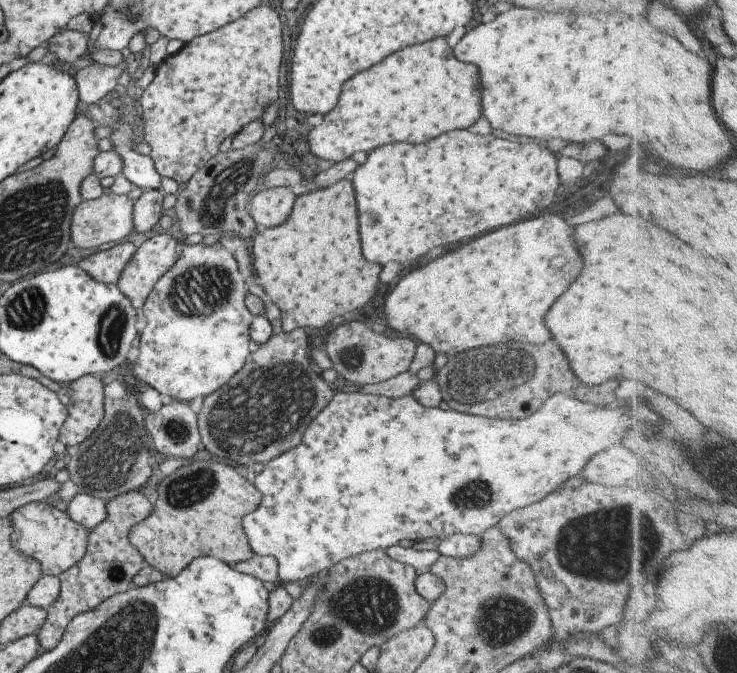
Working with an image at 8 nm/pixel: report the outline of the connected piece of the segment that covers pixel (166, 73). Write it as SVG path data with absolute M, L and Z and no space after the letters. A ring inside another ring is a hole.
M263 4L263 6L257 6L249 10L249 12L243 14L239 19L218 30L193 38L190 42L185 43L175 54L167 55L167 57L156 66L155 76L153 76L153 80L151 80L145 90L136 92L140 106L139 116L143 123L142 139L151 149L148 157L157 174L161 177L170 178L177 184L185 184L201 166L206 166L207 162L218 154L219 145L225 138L229 138L229 136L234 137L244 126L247 126L249 122L261 118L263 112L265 112L265 108L267 108L273 100L277 100L277 80L279 80L278 75L279 66L281 64L281 54L283 54L283 44L281 40L279 16L277 16L277 12L275 12L271 6L265 6L265 4Z

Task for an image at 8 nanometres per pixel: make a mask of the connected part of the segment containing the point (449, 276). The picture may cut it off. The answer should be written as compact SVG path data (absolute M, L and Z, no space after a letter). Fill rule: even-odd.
M541 216L539 220L527 220L497 228L485 236L479 236L461 248L447 252L431 260L421 268L409 270L397 280L389 296L385 298L385 326L397 334L405 334L415 343L427 344L434 353L447 357L469 350L497 344L497 342L525 342L543 344L549 340L549 332L543 326L543 312L555 302L555 298L577 278L581 260L575 252L571 228L559 216Z

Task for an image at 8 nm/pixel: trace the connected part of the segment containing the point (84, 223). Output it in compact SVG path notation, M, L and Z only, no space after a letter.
M103 194L96 200L81 201L72 213L70 221L70 242L74 247L81 250L91 250L109 242L124 241L131 237L133 230L132 218L133 202L127 194L117 196L117 194Z

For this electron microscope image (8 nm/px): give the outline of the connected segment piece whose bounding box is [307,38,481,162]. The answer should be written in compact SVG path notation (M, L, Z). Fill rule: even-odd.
M443 38L407 46L383 62L357 72L341 86L333 110L307 134L311 154L339 162L353 152L369 152L389 142L423 144L443 132L461 130L479 118L479 72L453 58Z

